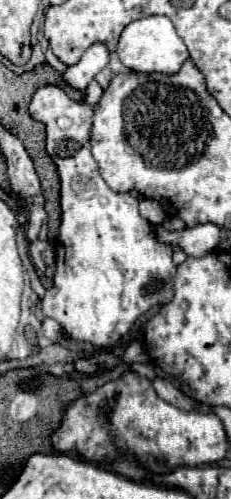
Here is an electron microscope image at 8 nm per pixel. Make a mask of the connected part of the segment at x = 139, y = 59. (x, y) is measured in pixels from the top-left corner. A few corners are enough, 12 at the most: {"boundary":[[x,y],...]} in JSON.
{"boundary":[[142,17],[120,35],[122,65],[178,73],[188,49],[168,17]]}

